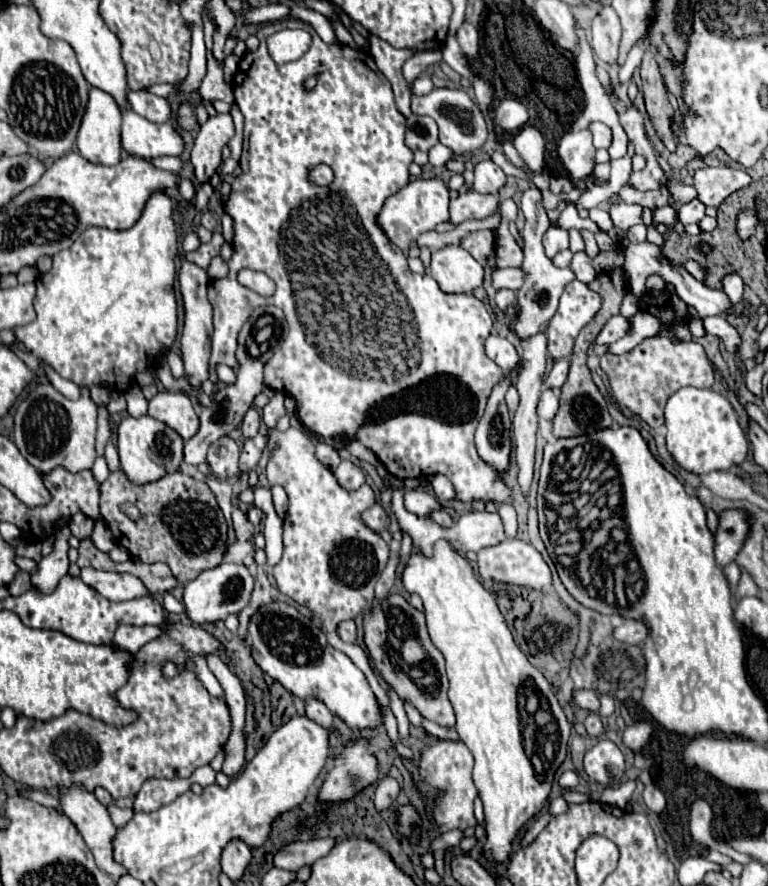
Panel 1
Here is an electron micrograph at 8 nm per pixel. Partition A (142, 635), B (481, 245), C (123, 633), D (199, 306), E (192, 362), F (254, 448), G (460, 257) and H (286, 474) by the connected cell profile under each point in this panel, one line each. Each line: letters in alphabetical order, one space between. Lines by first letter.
A C
B
D E
F
G
H

